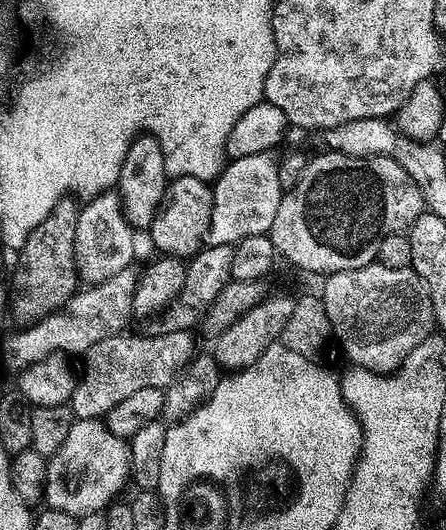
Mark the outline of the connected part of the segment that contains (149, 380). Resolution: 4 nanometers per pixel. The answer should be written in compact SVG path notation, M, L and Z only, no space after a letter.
M155 331L154 336L130 335L104 338L84 354L83 360L86 361L82 364L82 372L80 368L68 405L77 419L102 420L112 406L124 402L124 398L129 398L135 390L144 390L147 386L163 390L169 388L196 355L190 332Z

